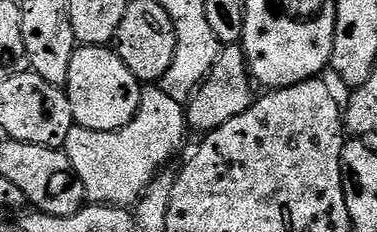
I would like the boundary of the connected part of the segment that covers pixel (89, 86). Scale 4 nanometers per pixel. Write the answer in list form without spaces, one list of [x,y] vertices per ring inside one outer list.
[[[81,45],[71,55],[67,92],[74,122],[91,131],[119,131],[135,119],[141,106],[142,82],[131,75],[127,63],[104,45]]]

